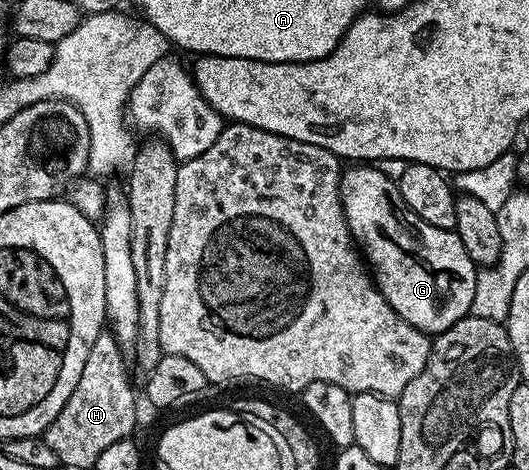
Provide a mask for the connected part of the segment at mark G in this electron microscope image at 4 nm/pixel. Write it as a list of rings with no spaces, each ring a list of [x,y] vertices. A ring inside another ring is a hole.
[[[357,163],[346,168],[341,174],[341,206],[349,234],[371,270],[374,285],[398,317],[420,333],[436,335],[472,314],[479,266],[467,255],[459,234],[452,229],[440,229],[431,227],[431,223],[423,223],[423,219],[419,219],[419,215],[403,203],[403,195],[394,178],[369,163]]]

